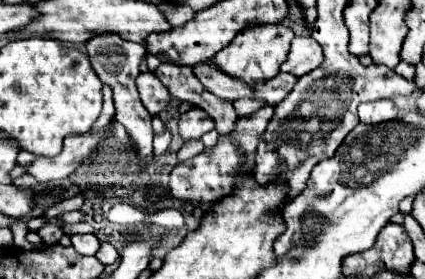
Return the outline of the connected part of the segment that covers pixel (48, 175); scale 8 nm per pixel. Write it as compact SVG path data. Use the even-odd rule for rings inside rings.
M85 133L77 137L65 137L63 151L57 157L35 157L35 161L27 167L27 173L33 175L39 183L47 183L53 179L69 177L97 147L97 143L105 137L105 133Z

